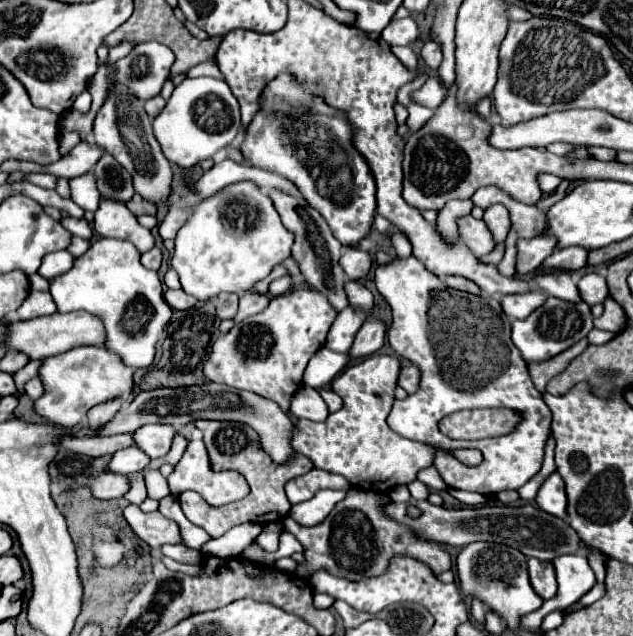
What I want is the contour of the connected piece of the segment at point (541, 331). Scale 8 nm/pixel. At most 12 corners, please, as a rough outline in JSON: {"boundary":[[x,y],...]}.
{"boundary":[[549,296],[513,322],[527,362],[547,360],[593,328],[587,302]]}

